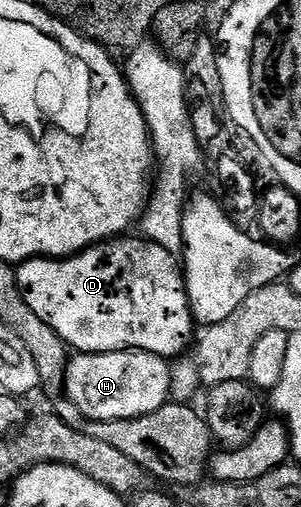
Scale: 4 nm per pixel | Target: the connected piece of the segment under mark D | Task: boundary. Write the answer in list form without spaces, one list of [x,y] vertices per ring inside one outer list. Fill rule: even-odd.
[[[122,235],[115,237],[111,241],[102,241],[99,245],[93,245],[90,249],[85,249],[81,253],[75,253],[71,257],[60,259],[50,259],[47,257],[34,257],[30,260],[20,262],[16,266],[17,290],[23,295],[27,307],[47,323],[47,327],[54,329],[61,338],[65,340],[66,346],[77,353],[105,353],[123,352],[125,350],[141,350],[151,352],[166,359],[176,359],[190,348],[195,337],[195,322],[193,319],[193,309],[189,306],[189,296],[185,290],[185,275],[178,258],[171,251],[159,247],[159,243],[147,241],[137,235]]]

